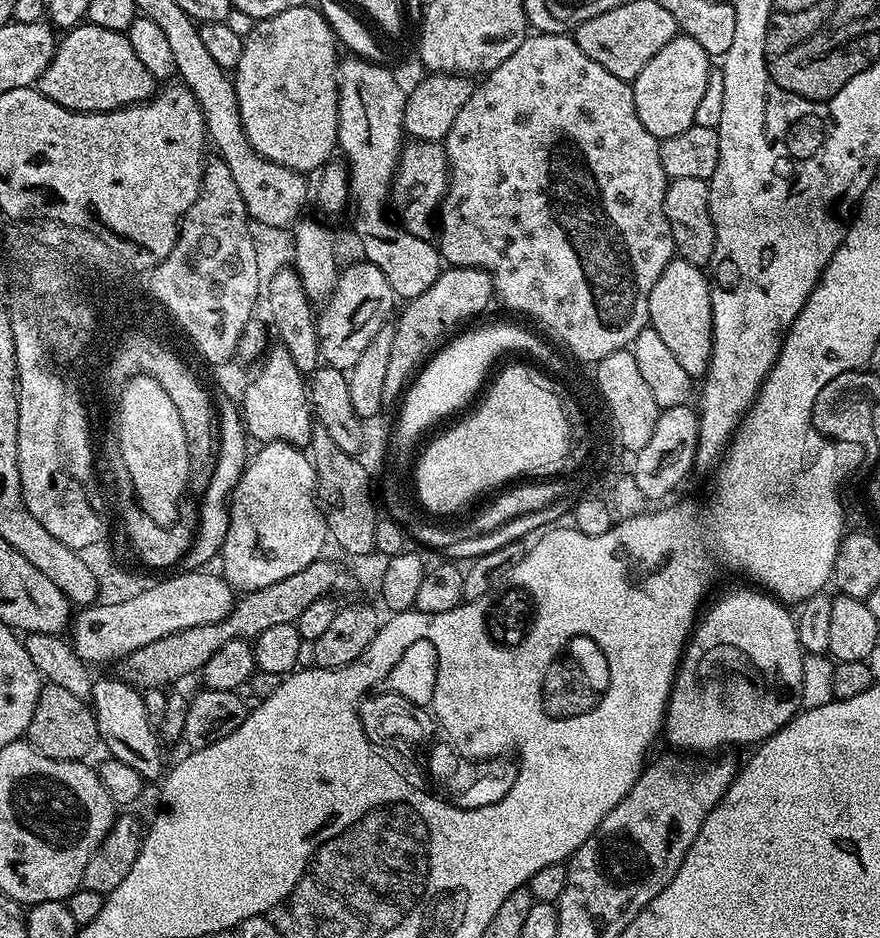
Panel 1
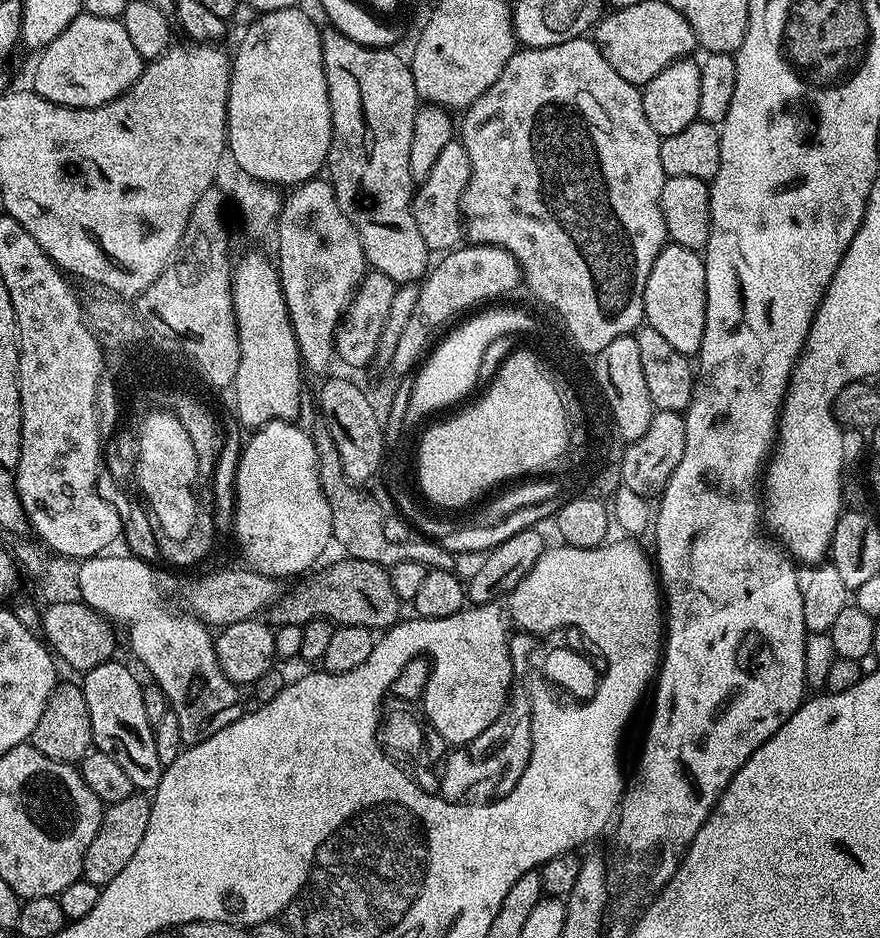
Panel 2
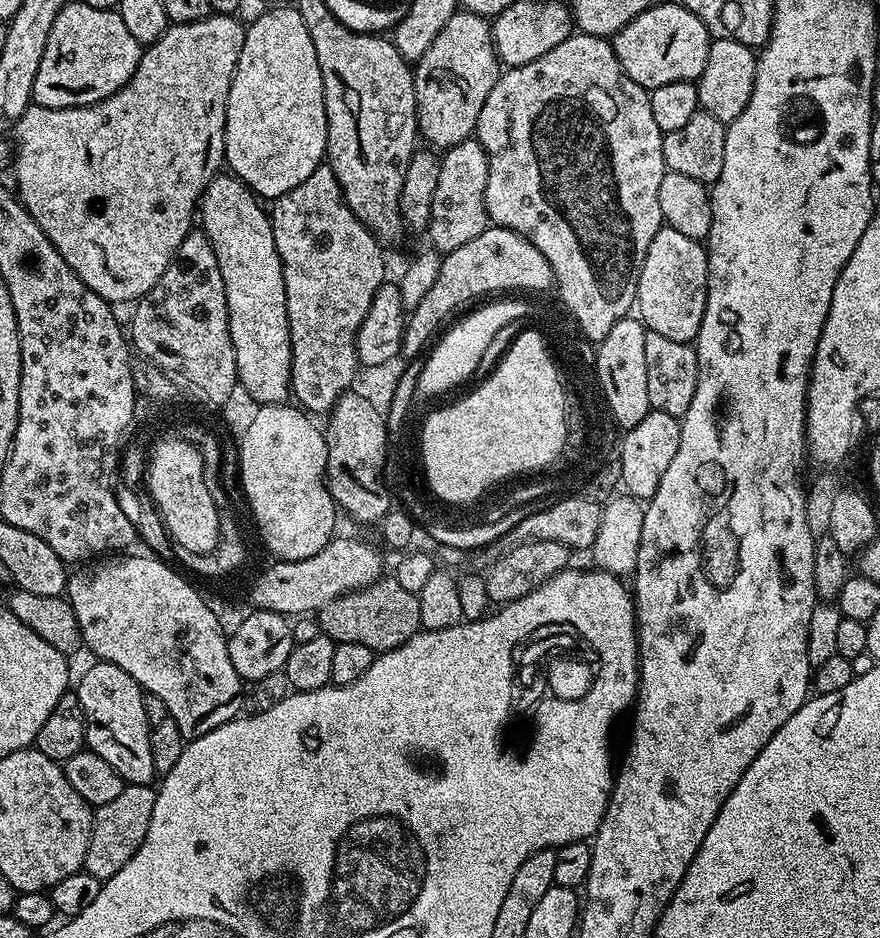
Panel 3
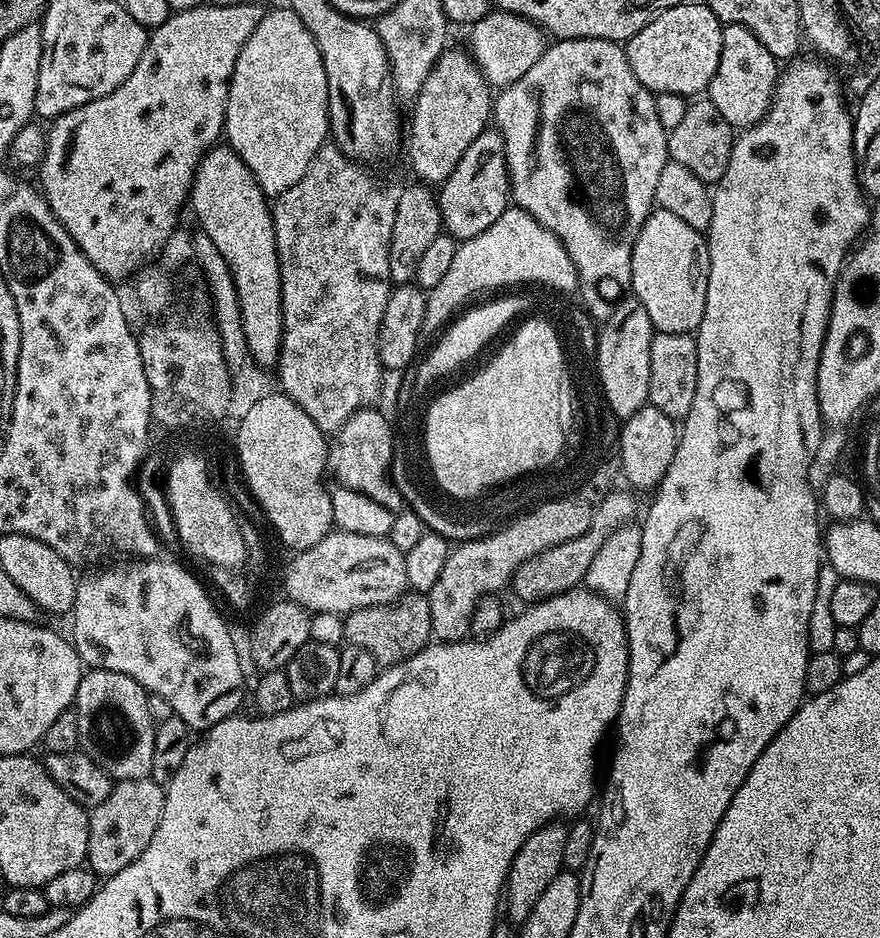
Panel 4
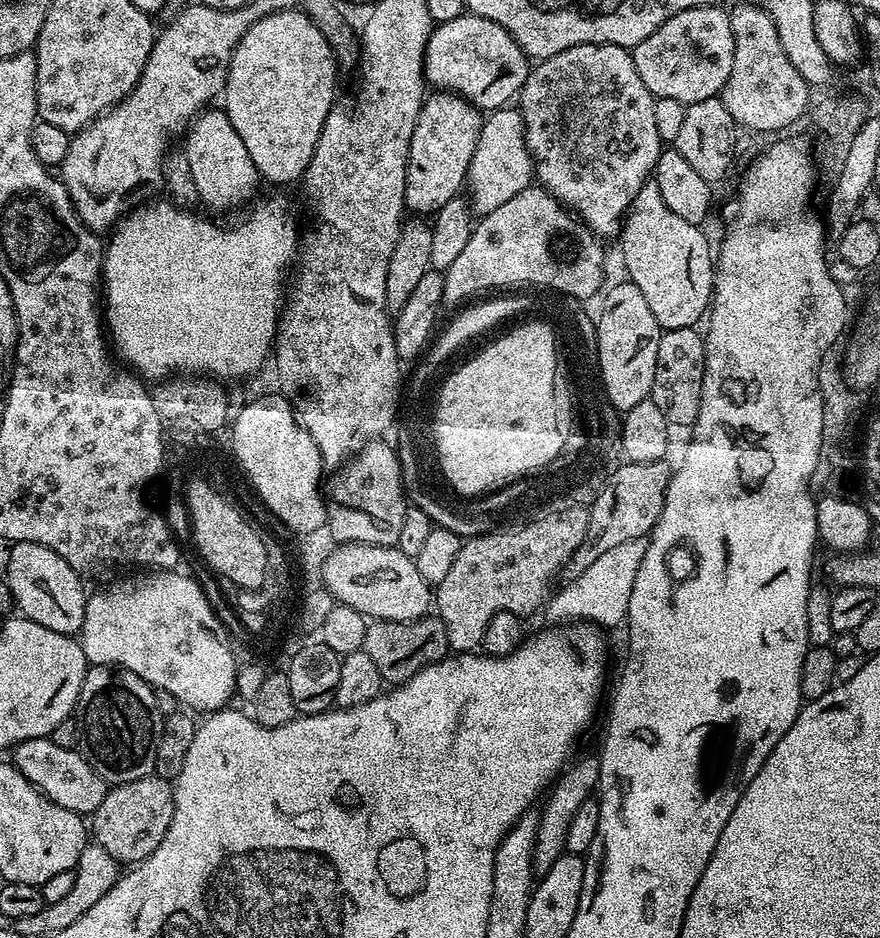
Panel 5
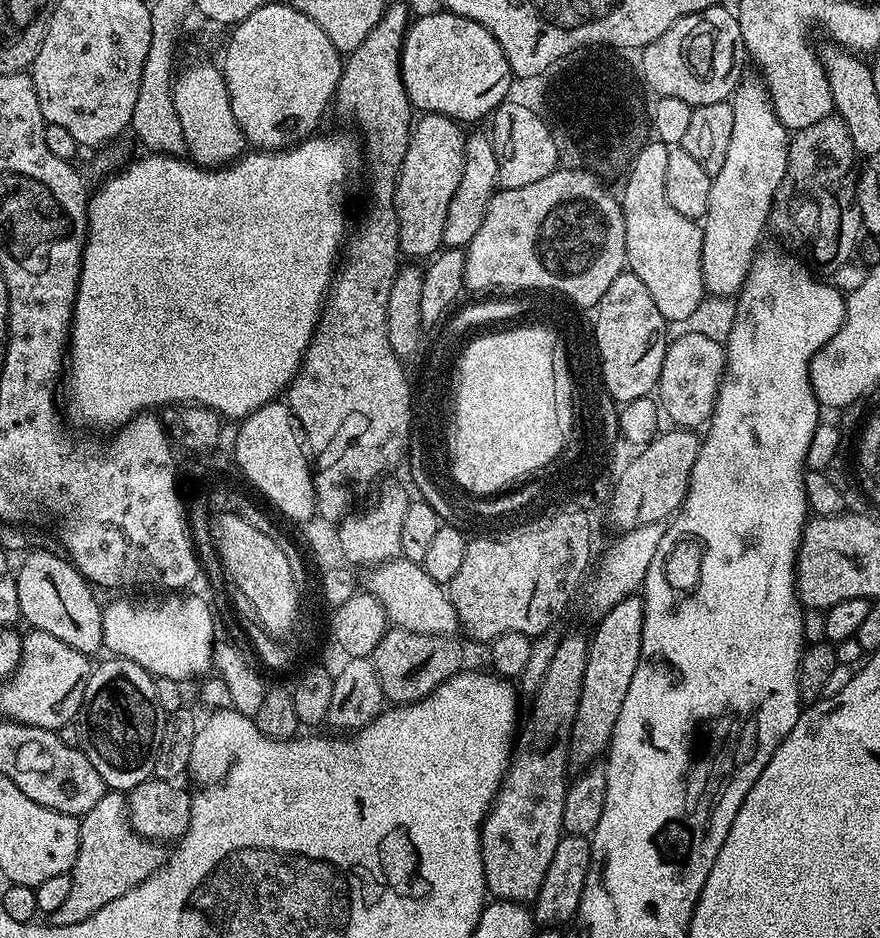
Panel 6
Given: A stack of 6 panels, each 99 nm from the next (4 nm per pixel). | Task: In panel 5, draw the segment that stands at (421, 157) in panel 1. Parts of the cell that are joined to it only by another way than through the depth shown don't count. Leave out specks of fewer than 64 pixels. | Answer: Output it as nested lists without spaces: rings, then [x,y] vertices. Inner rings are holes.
[[[505,106],[489,111],[478,134],[478,146],[474,146],[474,158],[470,158],[466,181],[466,199],[475,215],[489,216],[498,206],[510,202],[514,194],[533,187],[534,165],[524,137],[524,119],[519,107]]]

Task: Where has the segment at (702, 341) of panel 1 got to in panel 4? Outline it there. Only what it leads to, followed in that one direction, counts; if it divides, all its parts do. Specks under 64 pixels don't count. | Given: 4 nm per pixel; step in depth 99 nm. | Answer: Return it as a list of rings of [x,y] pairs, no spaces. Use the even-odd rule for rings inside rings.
[[[657,207],[646,218],[632,251],[631,295],[650,314],[656,332],[692,334],[706,310],[708,285],[708,241],[705,233],[682,222],[670,210]]]

